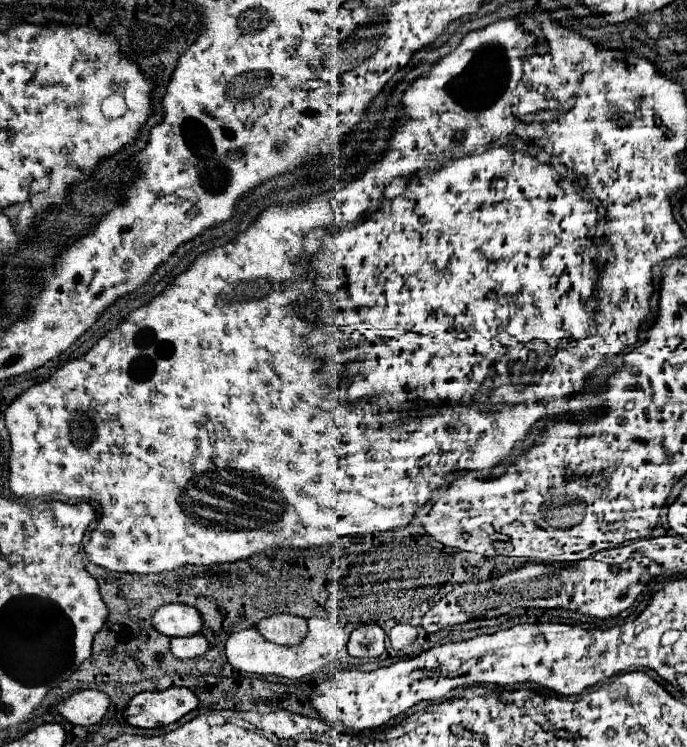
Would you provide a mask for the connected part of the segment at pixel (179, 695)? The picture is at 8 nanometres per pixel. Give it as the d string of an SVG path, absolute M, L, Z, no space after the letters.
M167 688L161 692L141 692L133 696L131 704L141 706L143 712L127 716L127 722L139 728L159 728L177 722L199 706L199 698L189 688Z

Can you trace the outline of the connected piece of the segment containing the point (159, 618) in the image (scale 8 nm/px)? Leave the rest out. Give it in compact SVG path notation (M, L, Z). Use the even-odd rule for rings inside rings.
M167 604L153 614L153 626L155 630L159 630L169 638L193 636L193 634L201 634L203 618L193 606Z

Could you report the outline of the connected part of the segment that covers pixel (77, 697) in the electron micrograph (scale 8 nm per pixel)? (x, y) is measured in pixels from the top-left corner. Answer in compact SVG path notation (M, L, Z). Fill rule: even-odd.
M81 690L63 700L57 710L65 720L79 726L99 724L109 708L109 696L99 690Z

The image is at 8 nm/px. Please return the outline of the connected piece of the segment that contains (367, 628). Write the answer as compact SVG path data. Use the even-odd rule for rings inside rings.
M363 624L349 638L349 654L357 658L377 658L385 650L385 630L379 624Z

